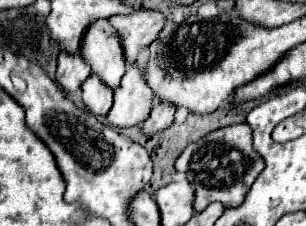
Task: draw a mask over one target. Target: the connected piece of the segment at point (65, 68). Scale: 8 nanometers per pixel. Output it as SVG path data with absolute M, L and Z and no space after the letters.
M59 53L57 59L57 71L55 81L65 93L73 93L79 89L79 85L89 77L89 65L81 59L79 53Z

